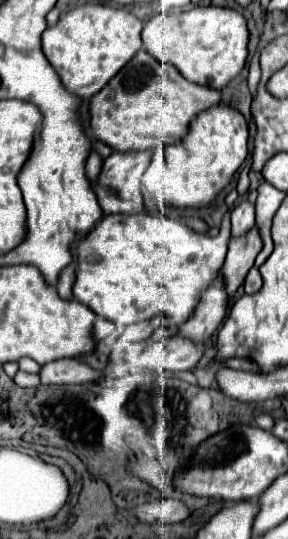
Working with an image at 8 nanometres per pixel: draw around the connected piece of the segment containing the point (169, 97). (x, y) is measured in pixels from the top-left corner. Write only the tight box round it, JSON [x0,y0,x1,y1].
[88,49,220,151]

